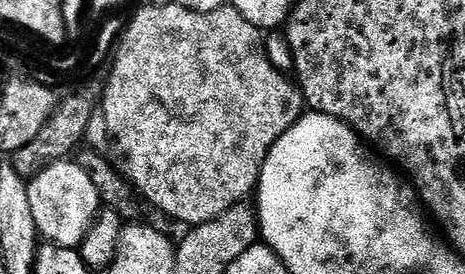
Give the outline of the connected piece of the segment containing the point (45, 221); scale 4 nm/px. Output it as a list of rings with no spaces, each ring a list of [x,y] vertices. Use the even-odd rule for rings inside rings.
[[[61,161],[47,164],[28,184],[28,199],[39,236],[58,247],[77,248],[100,214],[98,190],[92,177],[76,161]]]

